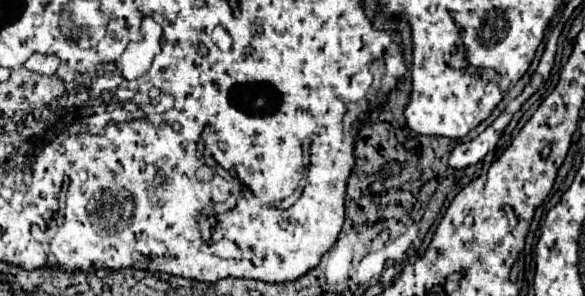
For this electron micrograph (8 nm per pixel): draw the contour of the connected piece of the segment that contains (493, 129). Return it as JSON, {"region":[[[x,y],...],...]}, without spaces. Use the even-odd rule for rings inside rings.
{"region":[[[497,118],[487,130],[483,130],[475,140],[471,142],[463,142],[459,146],[455,146],[455,150],[451,152],[451,158],[449,158],[449,166],[451,168],[467,168],[467,166],[473,166],[477,164],[479,160],[485,158],[485,154],[489,152],[489,148],[493,148],[501,136],[501,132],[507,128],[509,120],[503,120],[503,118]]]}

